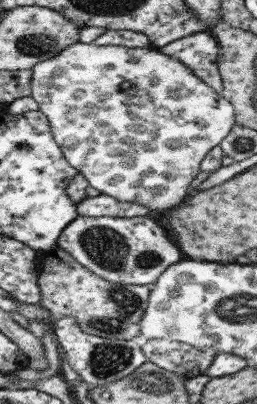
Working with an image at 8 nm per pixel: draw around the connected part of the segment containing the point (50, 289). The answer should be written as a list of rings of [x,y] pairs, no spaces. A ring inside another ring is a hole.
[[[55,244],[48,250],[37,250],[36,259],[40,259],[38,285],[40,286],[41,300],[38,304],[49,311],[51,321],[63,318],[75,318],[77,326],[81,328],[83,333],[107,339],[132,340],[133,337],[140,335],[139,323],[141,323],[143,313],[145,313],[145,309],[149,305],[150,286],[111,283],[111,281],[107,281],[107,279],[103,279],[92,271],[89,271],[82,263],[71,257],[70,253],[59,247],[58,244]]]

